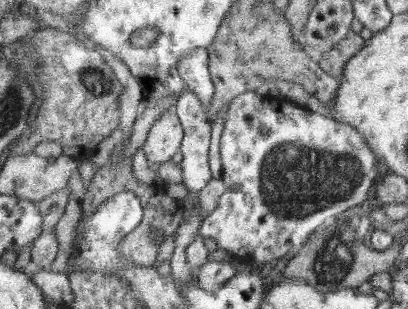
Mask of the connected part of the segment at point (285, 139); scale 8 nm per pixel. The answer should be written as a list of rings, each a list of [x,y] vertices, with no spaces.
[[[256,91],[245,92],[244,94],[237,96],[230,102],[221,134],[220,158],[222,162],[221,178],[223,179],[225,184],[225,192],[221,194],[217,202],[217,207],[204,219],[203,225],[201,226],[201,234],[204,237],[213,237],[213,239],[217,242],[218,247],[231,254],[233,259],[237,262],[252,262],[255,265],[261,265],[266,262],[270,262],[270,260],[284,258],[286,254],[296,254],[298,251],[302,250],[302,247],[304,247],[305,244],[309,242],[310,234],[312,234],[312,232],[314,232],[314,230],[316,230],[318,226],[326,224],[329,220],[337,218],[338,216],[346,215],[351,209],[357,209],[362,204],[362,202],[367,202],[368,196],[370,196],[370,192],[372,192],[374,188],[376,189],[376,180],[380,180],[378,179],[378,174],[384,173],[384,166],[382,162],[378,160],[378,157],[376,156],[376,153],[372,150],[372,147],[366,142],[366,139],[364,139],[364,136],[362,136],[359,130],[355,129],[351,124],[344,124],[343,122],[336,121],[332,117],[322,116],[322,114],[318,114],[318,112],[309,111],[304,106],[299,106],[292,101],[287,100],[286,98],[275,97],[273,100],[264,100],[264,98],[261,97],[261,92],[258,93]]]

